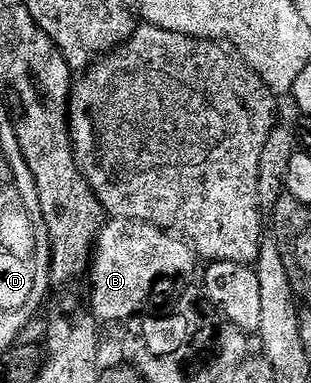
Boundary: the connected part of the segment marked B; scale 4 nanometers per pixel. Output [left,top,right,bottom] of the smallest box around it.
[88,218,194,323]

